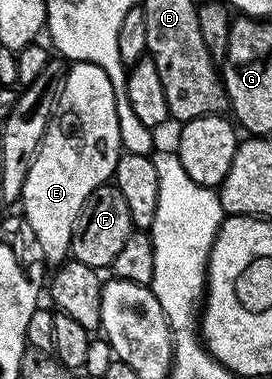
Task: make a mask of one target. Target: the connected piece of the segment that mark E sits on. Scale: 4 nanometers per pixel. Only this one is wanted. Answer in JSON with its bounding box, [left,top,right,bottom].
[21,61,123,267]

